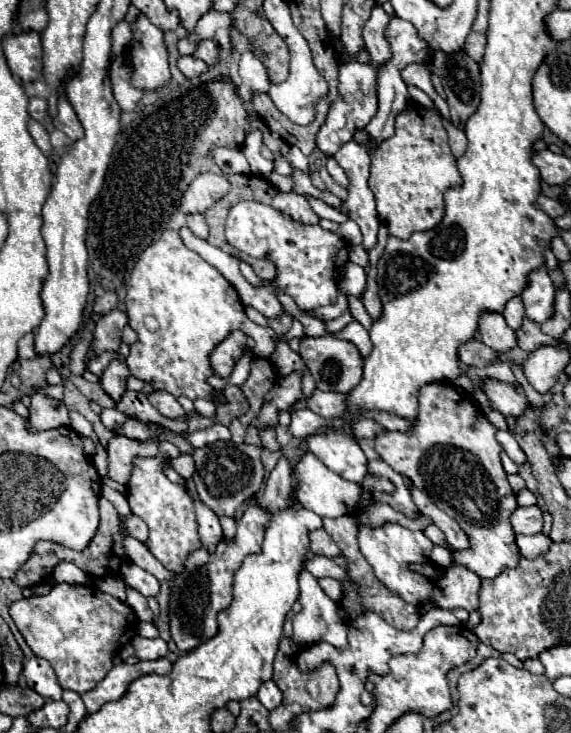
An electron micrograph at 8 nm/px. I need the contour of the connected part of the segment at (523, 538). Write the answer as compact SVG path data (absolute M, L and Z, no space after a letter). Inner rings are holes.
M539 533L539 535L517 535L517 545L519 545L521 557L535 559L535 557L543 555L551 547L551 543L553 541L543 533Z

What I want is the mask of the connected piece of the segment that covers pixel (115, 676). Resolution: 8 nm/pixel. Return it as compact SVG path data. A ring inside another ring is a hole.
M159 659L159 661L139 661L135 665L127 665L127 663L119 663L111 669L111 673L107 673L107 677L93 689L81 695L87 713L97 713L107 701L119 701L129 685L149 673L159 673L165 675L171 671L171 661L169 659Z

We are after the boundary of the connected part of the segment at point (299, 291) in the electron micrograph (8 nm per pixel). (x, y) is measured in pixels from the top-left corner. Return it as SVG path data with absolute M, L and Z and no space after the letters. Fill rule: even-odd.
M257 205L261 209L231 209L227 217L227 241L235 249L251 255L269 259L275 263L275 277L265 287L253 287L249 283L233 283L241 301L255 307L267 319L283 315L277 291L295 299L301 311L317 309L321 305L333 305L337 301L337 279L341 267L349 261L349 245L339 233L325 231L321 225L303 225L299 221L285 219L283 213Z

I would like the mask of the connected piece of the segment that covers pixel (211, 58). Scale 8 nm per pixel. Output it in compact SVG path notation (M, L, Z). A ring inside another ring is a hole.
M201 41L201 43L199 43L199 49L195 51L195 57L203 59L203 61L209 63L209 65L219 63L219 55L217 55L217 45L215 45L215 41Z

